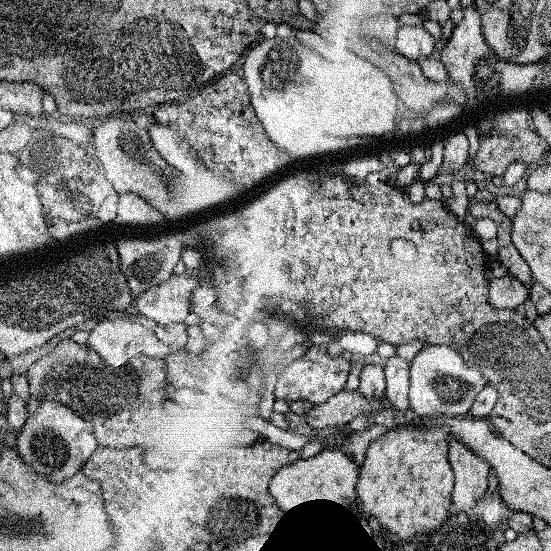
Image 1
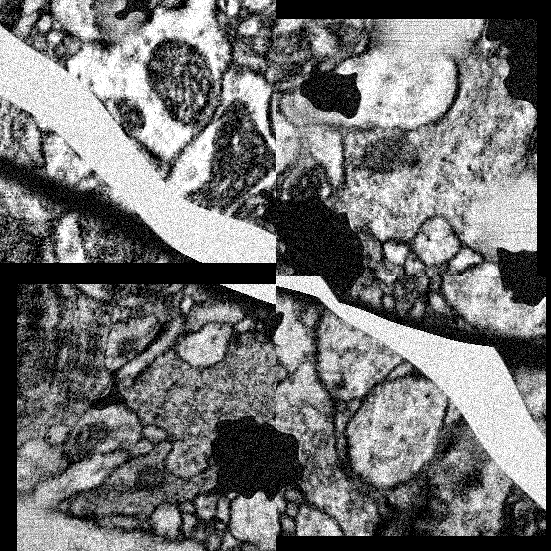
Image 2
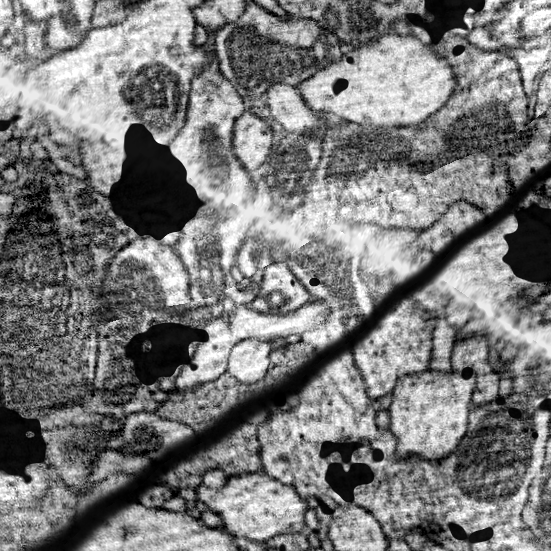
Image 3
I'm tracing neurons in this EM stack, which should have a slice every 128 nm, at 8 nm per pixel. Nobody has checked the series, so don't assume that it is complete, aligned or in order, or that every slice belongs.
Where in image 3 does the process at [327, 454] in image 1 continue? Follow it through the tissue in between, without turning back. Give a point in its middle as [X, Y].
[256, 506]

